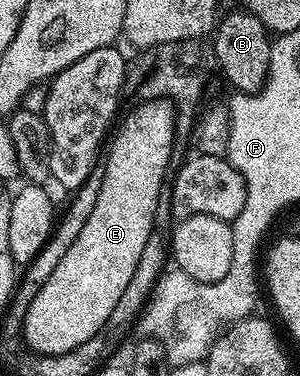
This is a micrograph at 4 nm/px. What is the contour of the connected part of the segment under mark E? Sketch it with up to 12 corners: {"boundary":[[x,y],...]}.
{"boundary":[[175,109],[118,122],[101,191],[25,311],[61,358],[108,328],[144,264]]}

